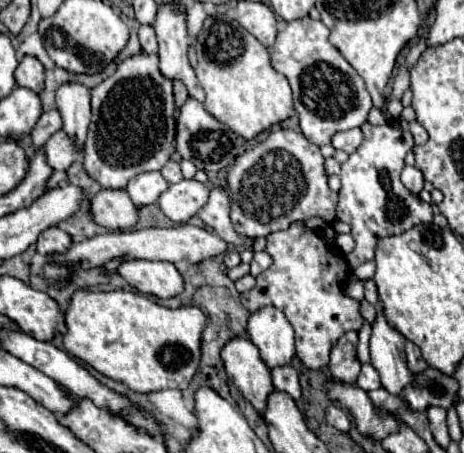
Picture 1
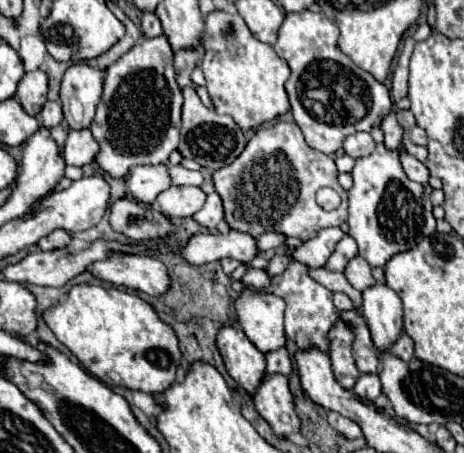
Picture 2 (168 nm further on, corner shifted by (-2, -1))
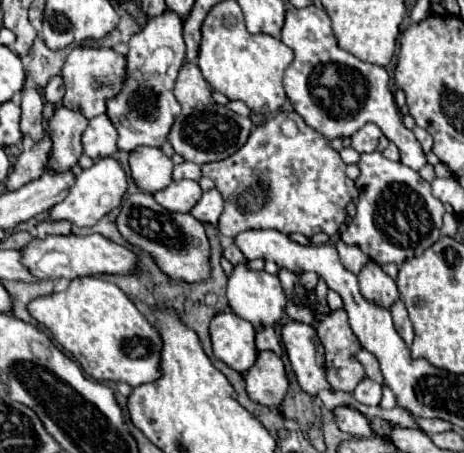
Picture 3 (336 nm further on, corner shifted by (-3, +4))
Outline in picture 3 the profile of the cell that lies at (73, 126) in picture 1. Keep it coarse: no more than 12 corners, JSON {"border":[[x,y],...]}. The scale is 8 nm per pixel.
{"border":[[75,47],[63,65],[63,105],[87,119],[123,83],[125,57]]}

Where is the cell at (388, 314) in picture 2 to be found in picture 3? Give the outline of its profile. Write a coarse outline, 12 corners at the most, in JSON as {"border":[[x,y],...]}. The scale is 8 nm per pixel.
{"border":[[377,263],[359,273],[367,301],[383,309],[399,299],[395,281]]}

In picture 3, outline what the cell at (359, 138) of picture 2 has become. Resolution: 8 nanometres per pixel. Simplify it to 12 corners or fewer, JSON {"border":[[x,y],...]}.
{"border":[[367,123],[351,137],[351,147],[357,153],[377,149],[381,131]]}

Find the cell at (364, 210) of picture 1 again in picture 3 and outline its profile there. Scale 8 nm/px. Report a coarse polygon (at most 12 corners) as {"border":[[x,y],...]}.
{"border":[[363,153],[341,241],[395,265],[441,237],[417,171]]}

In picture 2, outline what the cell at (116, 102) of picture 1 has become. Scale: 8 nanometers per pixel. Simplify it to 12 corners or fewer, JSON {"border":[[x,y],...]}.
{"border":[[168,38],[106,68],[90,124],[112,178],[166,164],[182,90]]}

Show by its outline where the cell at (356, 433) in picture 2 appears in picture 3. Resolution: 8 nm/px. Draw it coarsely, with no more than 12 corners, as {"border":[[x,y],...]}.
{"border":[[341,405],[337,427],[353,437],[371,437],[365,415]]}

